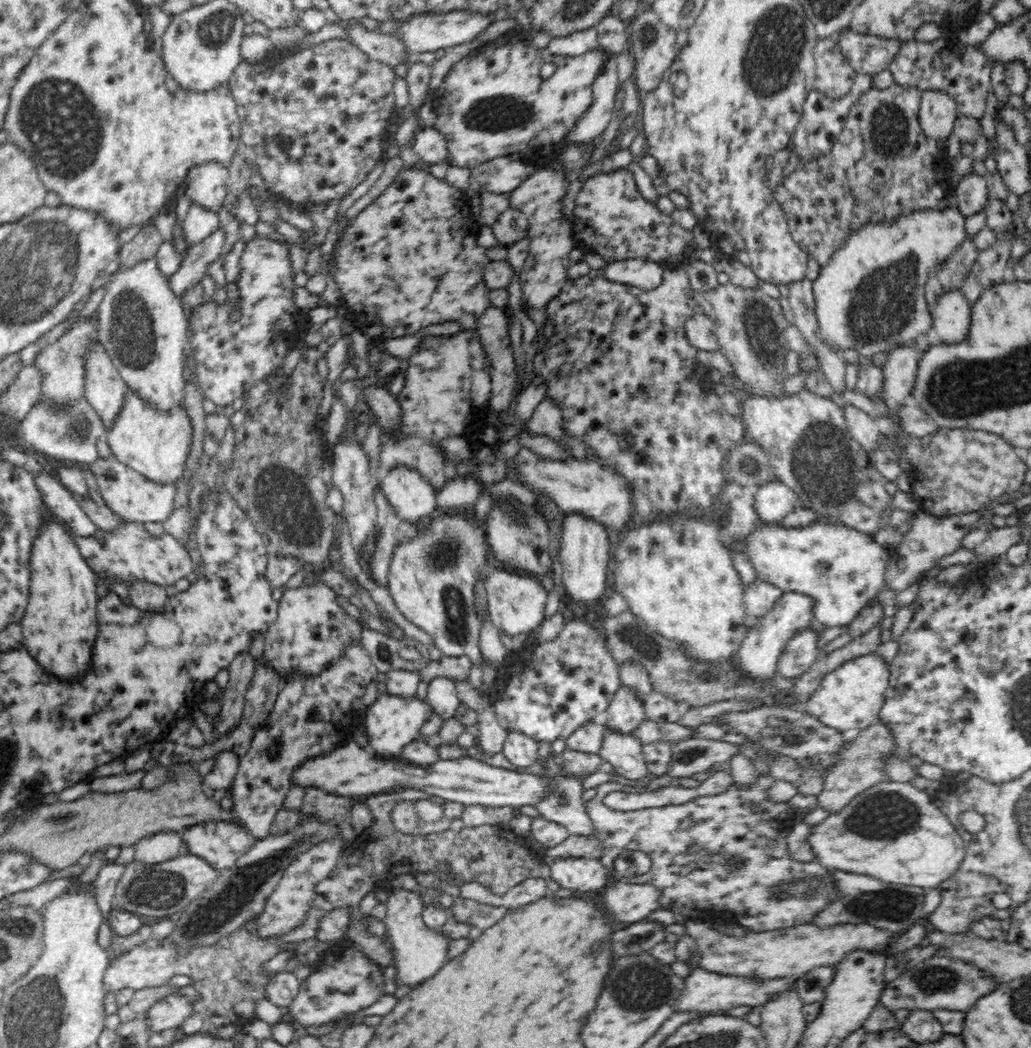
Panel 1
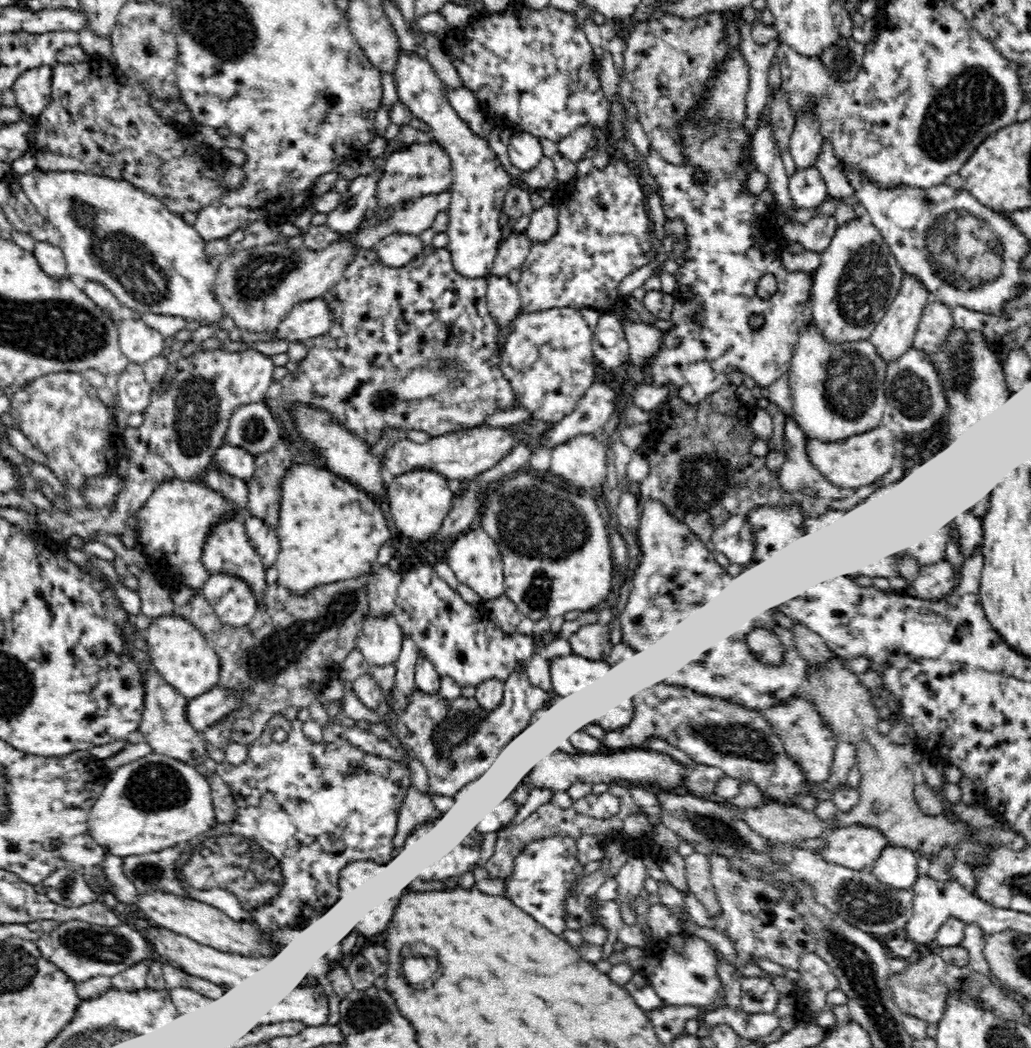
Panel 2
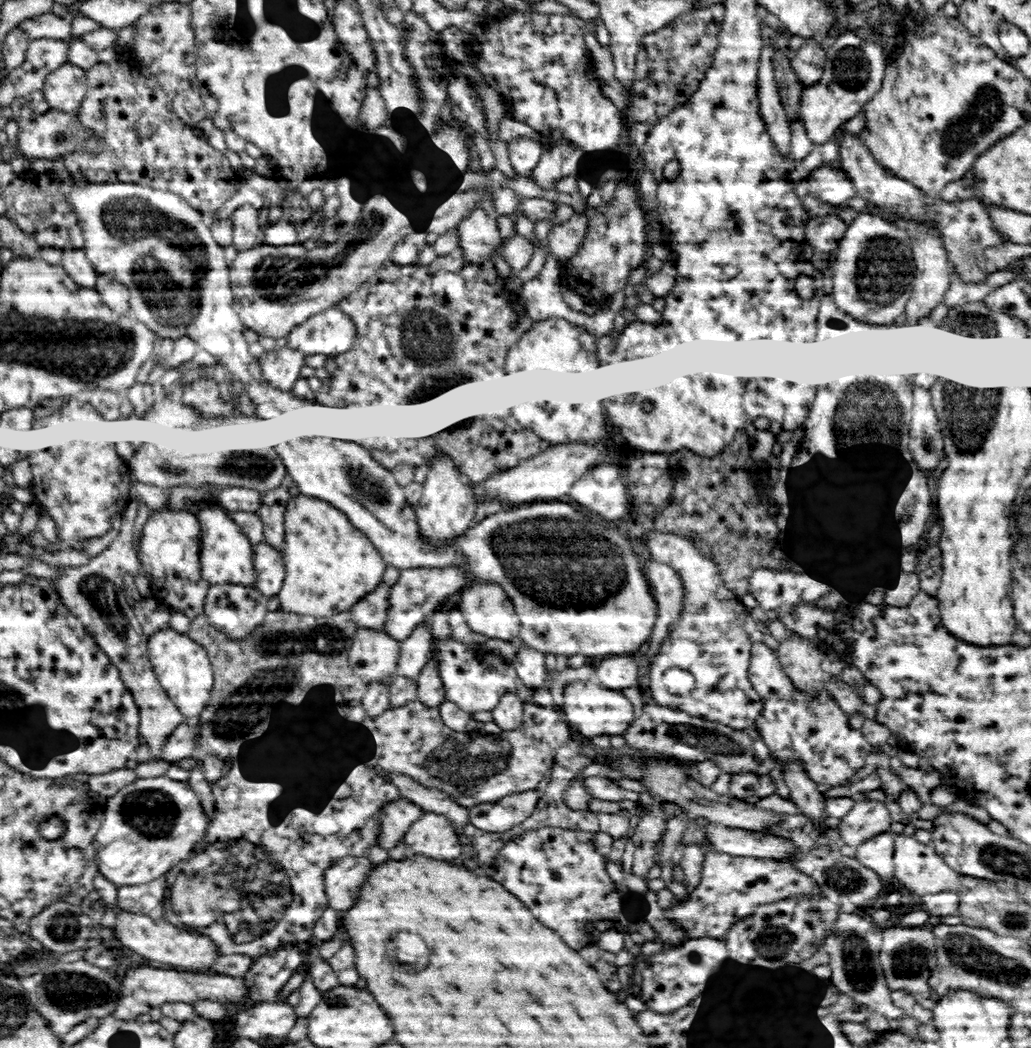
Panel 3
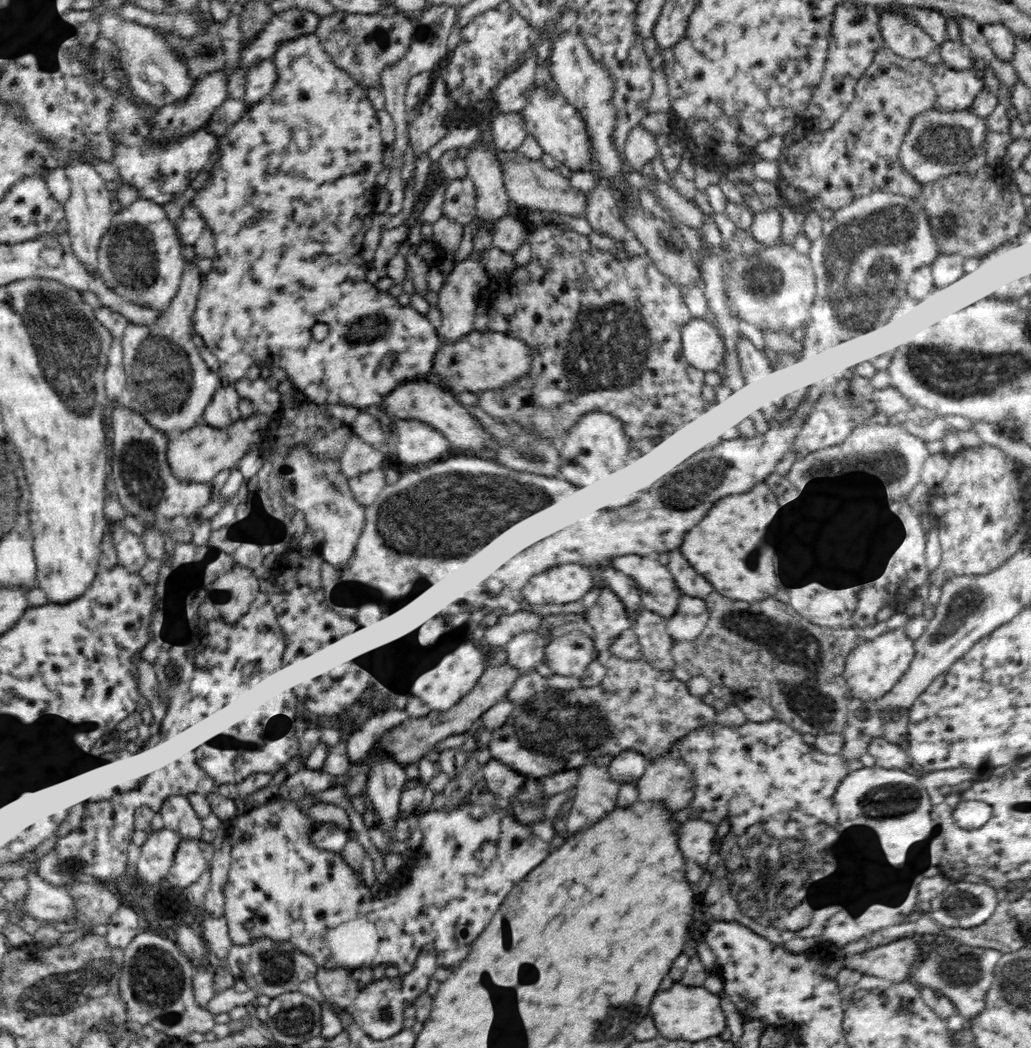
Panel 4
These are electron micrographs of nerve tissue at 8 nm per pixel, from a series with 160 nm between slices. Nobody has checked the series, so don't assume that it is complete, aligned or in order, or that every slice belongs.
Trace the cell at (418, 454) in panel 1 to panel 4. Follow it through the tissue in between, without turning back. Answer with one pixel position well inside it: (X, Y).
(483, 363)

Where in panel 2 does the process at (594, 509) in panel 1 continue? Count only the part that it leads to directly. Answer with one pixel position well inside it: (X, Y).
(458, 456)

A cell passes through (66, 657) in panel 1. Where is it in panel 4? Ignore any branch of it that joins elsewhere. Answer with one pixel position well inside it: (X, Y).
(47, 350)

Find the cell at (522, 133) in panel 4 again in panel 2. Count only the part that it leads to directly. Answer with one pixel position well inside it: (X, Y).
(524, 151)

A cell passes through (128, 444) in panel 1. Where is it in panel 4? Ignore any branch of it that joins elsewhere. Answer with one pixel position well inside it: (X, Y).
(169, 382)

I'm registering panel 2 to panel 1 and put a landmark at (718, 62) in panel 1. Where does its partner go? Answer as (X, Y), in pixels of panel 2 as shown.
(304, 43)

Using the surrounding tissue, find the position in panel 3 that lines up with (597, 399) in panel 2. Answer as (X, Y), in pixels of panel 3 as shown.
(617, 442)

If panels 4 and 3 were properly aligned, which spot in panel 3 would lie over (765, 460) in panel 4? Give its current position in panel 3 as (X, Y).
(293, 455)

